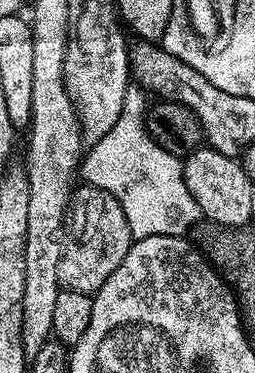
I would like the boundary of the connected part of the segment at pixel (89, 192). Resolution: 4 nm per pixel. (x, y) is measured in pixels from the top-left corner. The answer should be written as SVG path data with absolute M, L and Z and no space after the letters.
M89 185L79 186L72 196L72 210L68 216L68 238L64 257L60 257L59 284L65 290L93 296L95 291L101 290L108 277L116 273L130 249L131 242L128 217L124 217L120 201L116 201L112 193L104 193L104 189Z

